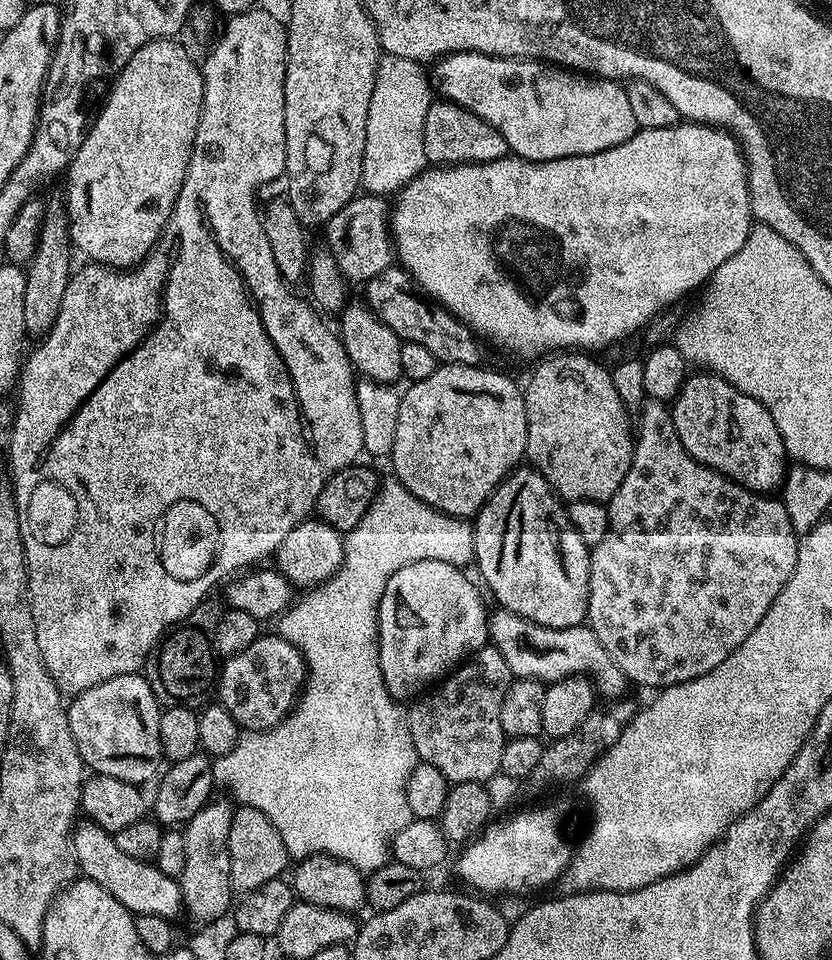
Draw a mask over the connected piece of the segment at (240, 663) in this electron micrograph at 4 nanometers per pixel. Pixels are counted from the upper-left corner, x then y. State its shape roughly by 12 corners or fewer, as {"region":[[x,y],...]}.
{"region":[[261,634],[227,657],[219,703],[260,732],[292,711],[304,656]]}

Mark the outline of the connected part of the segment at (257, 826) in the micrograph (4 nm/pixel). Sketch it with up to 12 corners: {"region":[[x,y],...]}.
{"region":[[262,810],[233,811],[232,891],[281,879],[290,864],[282,834]]}

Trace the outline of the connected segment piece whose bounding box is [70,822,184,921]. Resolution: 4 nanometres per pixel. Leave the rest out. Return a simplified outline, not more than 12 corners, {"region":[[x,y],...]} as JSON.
{"region":[[91,822],[73,827],[70,852],[98,882],[139,916],[175,921],[179,883],[155,863],[118,850]]}

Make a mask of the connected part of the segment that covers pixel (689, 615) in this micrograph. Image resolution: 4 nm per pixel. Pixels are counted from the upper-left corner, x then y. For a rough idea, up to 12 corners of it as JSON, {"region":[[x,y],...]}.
{"region":[[648,400],[590,552],[630,682],[726,662],[798,562],[780,498]]}

